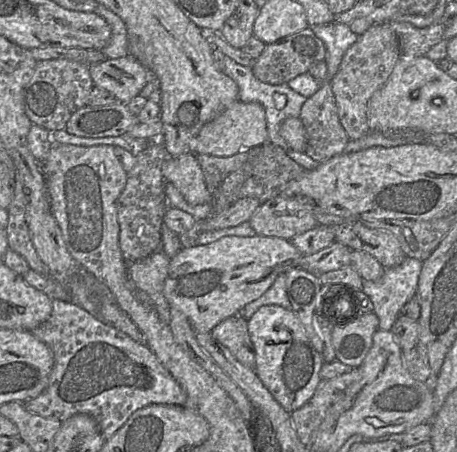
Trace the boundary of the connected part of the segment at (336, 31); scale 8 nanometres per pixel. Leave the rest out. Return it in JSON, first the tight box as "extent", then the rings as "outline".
{"extent":[310,23,358,80],"outline":[[[330,23],[310,27],[314,34],[323,41],[326,47],[325,61],[328,69],[328,80],[336,75],[345,52],[358,40],[347,24]]]}

